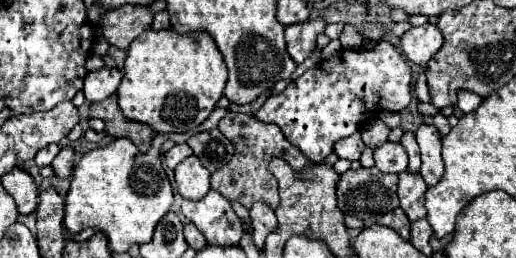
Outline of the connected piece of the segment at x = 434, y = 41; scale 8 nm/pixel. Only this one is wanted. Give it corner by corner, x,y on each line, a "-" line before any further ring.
422,25
412,27
400,37
400,49
402,53
416,65
424,67
428,59
436,55
436,51
442,47
442,33
436,29
436,25

